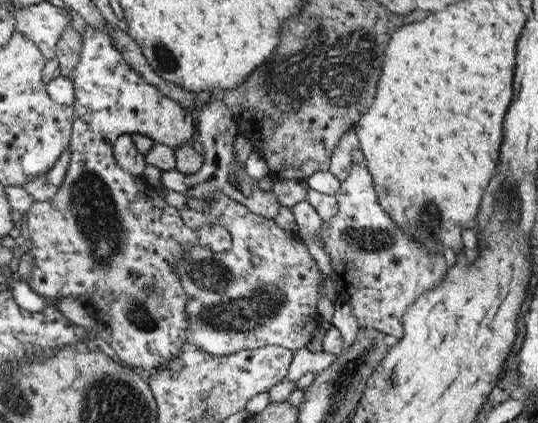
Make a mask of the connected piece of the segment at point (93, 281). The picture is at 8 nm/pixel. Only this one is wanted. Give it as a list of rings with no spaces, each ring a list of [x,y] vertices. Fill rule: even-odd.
[[[91,25],[85,26],[85,31],[80,35],[83,48],[81,51],[81,59],[75,67],[75,71],[72,72],[73,78],[73,92],[75,94],[75,101],[73,101],[74,121],[72,124],[72,135],[70,145],[68,146],[71,152],[71,160],[67,168],[67,174],[65,179],[61,183],[59,190],[45,202],[37,202],[31,205],[27,214],[27,230],[29,231],[29,239],[33,243],[33,250],[30,252],[33,258],[33,269],[31,269],[30,276],[28,277],[28,286],[36,294],[46,297],[55,297],[60,300],[66,296],[72,296],[77,301],[81,302],[85,308],[90,310],[91,315],[100,323],[104,323],[110,326],[111,335],[109,344],[115,351],[115,354],[121,359],[123,364],[127,364],[135,369],[137,372],[141,372],[144,376],[151,372],[159,371],[159,367],[167,365],[170,360],[174,360],[176,354],[180,353],[180,349],[188,342],[188,328],[189,322],[185,315],[185,308],[187,304],[186,291],[181,285],[181,280],[176,276],[175,261],[182,258],[182,254],[190,248],[190,246],[201,246],[208,250],[213,250],[217,253],[225,253],[231,249],[232,235],[223,226],[203,226],[197,230],[191,229],[183,223],[182,218],[179,215],[177,208],[170,206],[162,197],[159,196],[156,187],[150,183],[133,174],[125,172],[115,162],[114,157],[114,142],[121,135],[139,133],[148,136],[153,139],[157,144],[167,145],[175,150],[175,147],[183,143],[191,143],[196,145],[196,130],[193,126],[192,113],[187,109],[183,109],[177,101],[165,96],[156,86],[147,83],[139,73],[133,71],[133,68],[129,66],[129,63],[125,61],[125,57],[121,55],[121,51],[115,47],[113,43],[113,37],[109,35],[111,29],[107,31],[105,27],[91,27]]]

